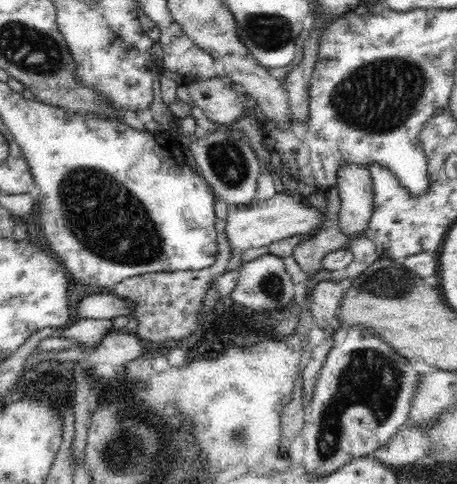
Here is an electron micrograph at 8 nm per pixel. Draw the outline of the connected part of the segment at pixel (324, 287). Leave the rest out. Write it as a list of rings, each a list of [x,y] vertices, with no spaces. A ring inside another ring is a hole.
[[[322,280],[313,284],[308,306],[318,328],[330,330],[331,326],[336,326],[341,298],[347,287],[346,282],[337,280]]]

